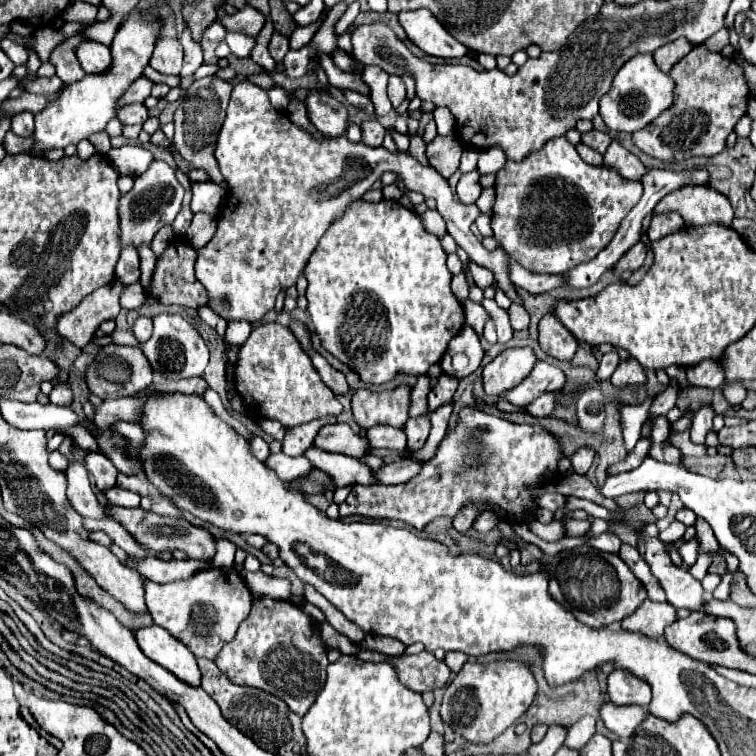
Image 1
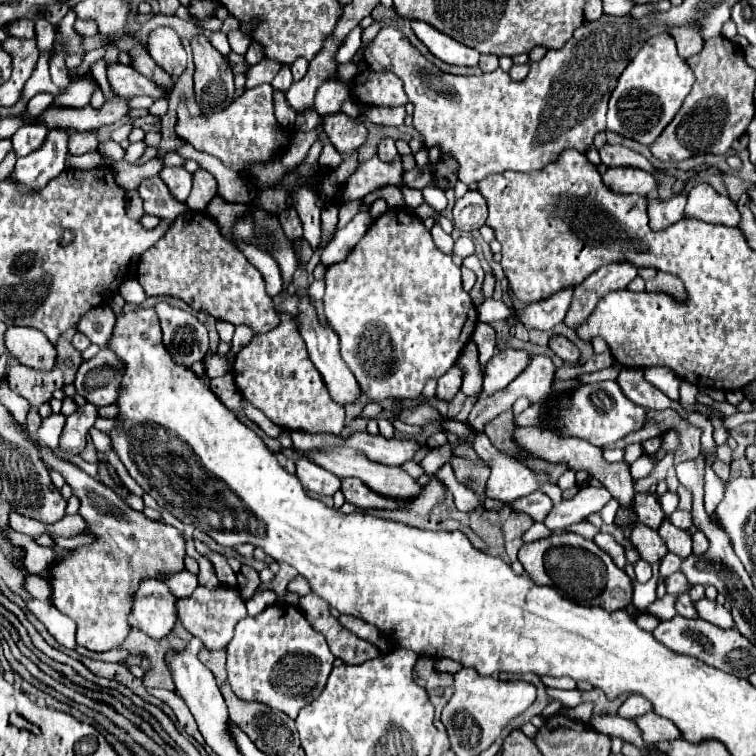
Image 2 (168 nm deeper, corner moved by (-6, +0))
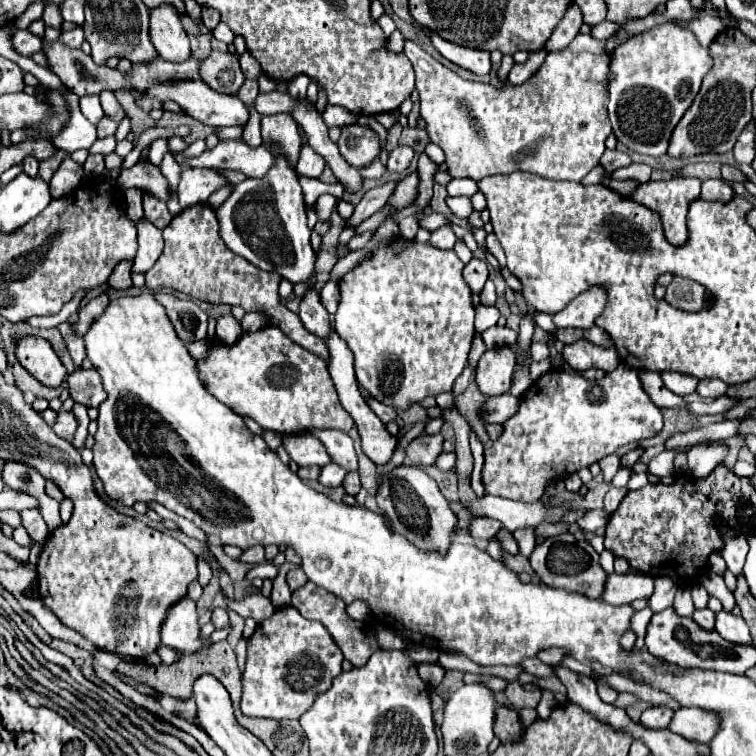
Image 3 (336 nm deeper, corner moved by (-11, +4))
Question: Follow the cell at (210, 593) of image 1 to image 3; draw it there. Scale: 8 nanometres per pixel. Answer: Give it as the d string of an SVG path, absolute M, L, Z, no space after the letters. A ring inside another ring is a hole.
M213 609L211 611L211 621L215 625L215 629L227 629L229 627L229 615L227 615L227 609Z

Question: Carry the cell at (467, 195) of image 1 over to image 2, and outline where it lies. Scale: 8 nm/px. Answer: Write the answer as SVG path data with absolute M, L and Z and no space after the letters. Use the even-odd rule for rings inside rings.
M468 191L456 205L454 205L454 225L460 231L474 231L480 229L486 221L486 201L478 191Z

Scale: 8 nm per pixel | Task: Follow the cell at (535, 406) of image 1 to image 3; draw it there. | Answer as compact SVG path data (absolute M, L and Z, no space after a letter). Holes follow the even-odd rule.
M505 393L499 397L489 397L483 415L487 423L505 423L507 419L511 419L511 415L515 415L517 409L519 409L519 399L513 397L511 393Z

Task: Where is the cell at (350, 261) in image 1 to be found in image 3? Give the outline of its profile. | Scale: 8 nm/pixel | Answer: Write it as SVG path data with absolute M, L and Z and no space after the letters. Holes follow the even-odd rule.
M413 239L401 253L397 253L391 243L379 245L357 267L343 275L339 283L341 299L335 313L335 329L355 355L355 375L359 385L367 389L373 399L395 409L407 409L409 403L419 403L427 395L435 397L451 391L453 381L463 373L471 339L475 335L475 307L471 289L461 271L463 263L455 251L443 251L431 243Z

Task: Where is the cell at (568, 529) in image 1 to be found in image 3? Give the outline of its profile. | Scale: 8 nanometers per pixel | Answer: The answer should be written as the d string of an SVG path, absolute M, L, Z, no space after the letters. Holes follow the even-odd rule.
M611 487L609 493L607 493L605 499L603 499L603 509L605 509L607 513L613 513L613 511L619 507L619 503L621 503L621 499L623 499L625 495L627 495L627 489Z

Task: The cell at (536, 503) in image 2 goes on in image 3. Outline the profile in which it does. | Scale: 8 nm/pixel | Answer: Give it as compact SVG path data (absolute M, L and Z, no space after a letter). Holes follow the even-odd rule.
M475 519L475 523L471 525L471 535L475 539L489 539L497 535L501 529L503 525L499 525L495 519Z

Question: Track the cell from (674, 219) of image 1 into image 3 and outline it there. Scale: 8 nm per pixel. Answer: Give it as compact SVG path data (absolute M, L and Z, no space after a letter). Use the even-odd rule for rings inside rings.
M671 179L671 181L649 181L635 189L631 195L633 201L649 207L661 215L665 237L669 243L677 245L687 239L685 211L689 203L699 197L701 181L699 179Z

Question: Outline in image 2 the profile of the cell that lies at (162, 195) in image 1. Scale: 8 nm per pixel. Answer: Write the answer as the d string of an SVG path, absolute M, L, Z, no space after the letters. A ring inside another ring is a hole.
M164 167L160 171L160 179L164 179L168 189L180 203L188 199L192 189L192 173L188 173L184 167Z

